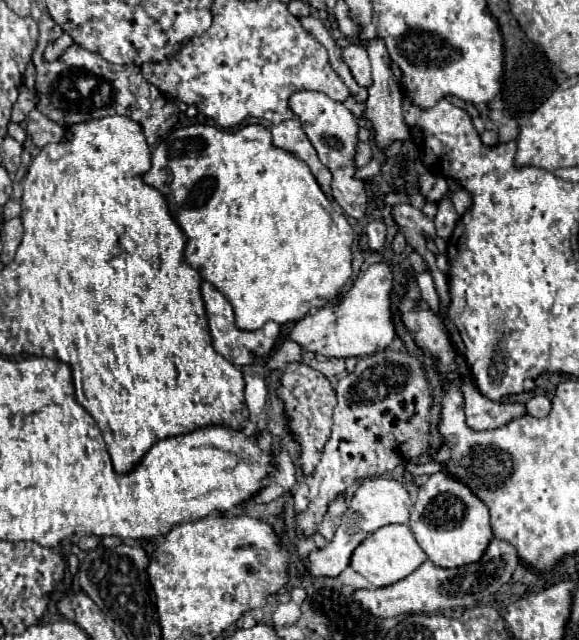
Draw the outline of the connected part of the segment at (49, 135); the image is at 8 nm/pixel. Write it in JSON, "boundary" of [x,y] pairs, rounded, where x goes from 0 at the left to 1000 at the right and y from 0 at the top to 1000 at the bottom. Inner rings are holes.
{"boundary":[[[66,170],[48,177],[45,186],[45,205],[62,230],[76,230],[83,223],[100,223],[111,217],[111,198],[86,189],[79,180],[73,180]]]}

